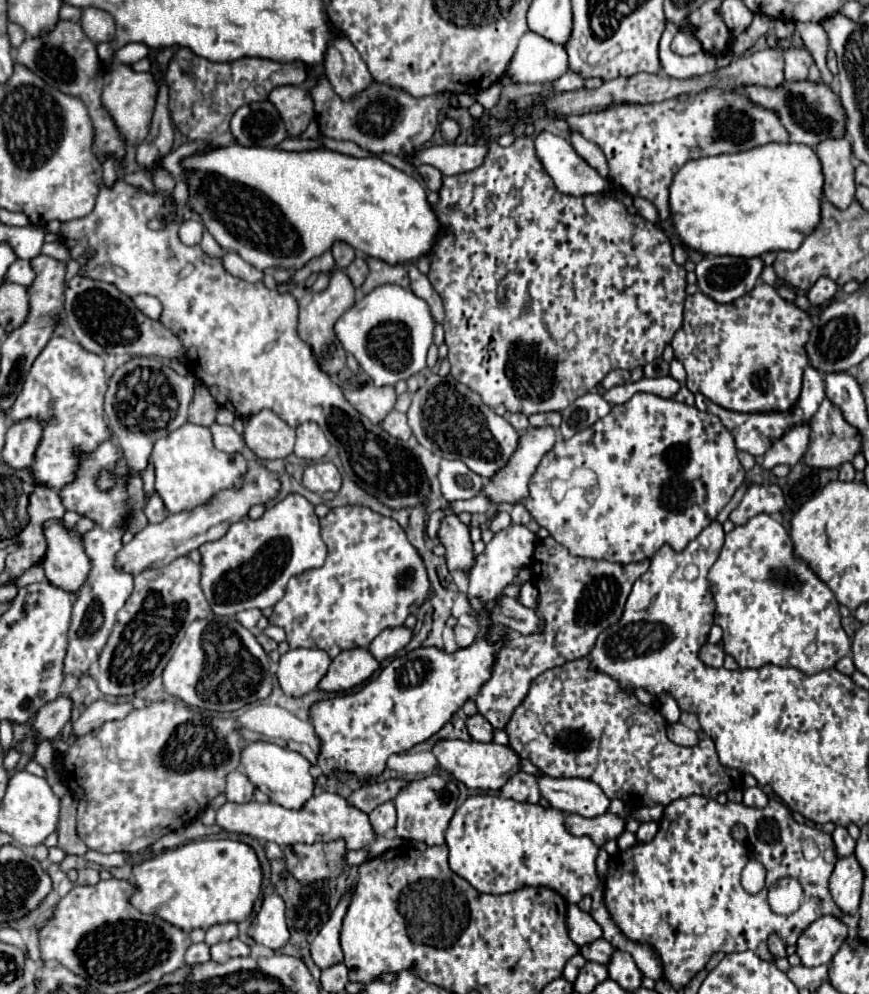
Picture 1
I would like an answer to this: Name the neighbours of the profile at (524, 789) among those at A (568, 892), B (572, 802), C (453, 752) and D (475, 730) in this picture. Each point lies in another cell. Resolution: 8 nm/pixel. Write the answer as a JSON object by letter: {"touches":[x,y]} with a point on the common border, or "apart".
{"A":{"touches":[517,800]},"B":{"touches":[538,786]},"C":{"touches":[508,778]},"D":"apart"}

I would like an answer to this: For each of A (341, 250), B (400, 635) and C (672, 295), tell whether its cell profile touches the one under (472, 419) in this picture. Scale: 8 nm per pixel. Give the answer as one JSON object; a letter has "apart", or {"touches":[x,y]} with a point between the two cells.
{"A":"apart","B":"apart","C":{"touches":[473,390]}}

